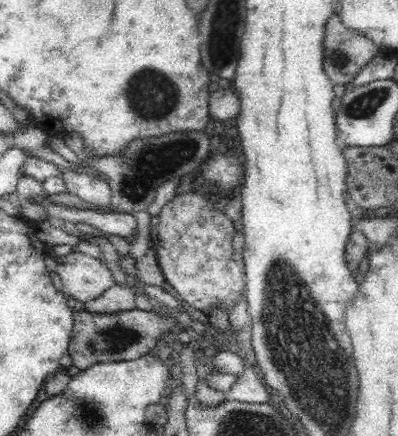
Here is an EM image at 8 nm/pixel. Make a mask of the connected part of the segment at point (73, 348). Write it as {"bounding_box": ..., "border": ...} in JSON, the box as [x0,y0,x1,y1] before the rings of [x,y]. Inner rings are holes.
{"bounding_box":[67,309,171,370],"border":[[[83,309],[73,312],[73,329],[67,352],[72,364],[84,370],[98,362],[120,362],[120,360],[136,360],[151,352],[156,340],[163,332],[170,329],[171,320],[161,317],[162,312],[132,309],[112,314],[95,314]]]}

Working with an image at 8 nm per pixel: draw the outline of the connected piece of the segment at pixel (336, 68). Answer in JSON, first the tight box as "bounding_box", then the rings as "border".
{"bounding_box":[323,16,379,86],"border":[[[339,16],[327,21],[323,38],[323,67],[335,86],[348,86],[379,54],[373,41],[353,29],[345,28]]]}

